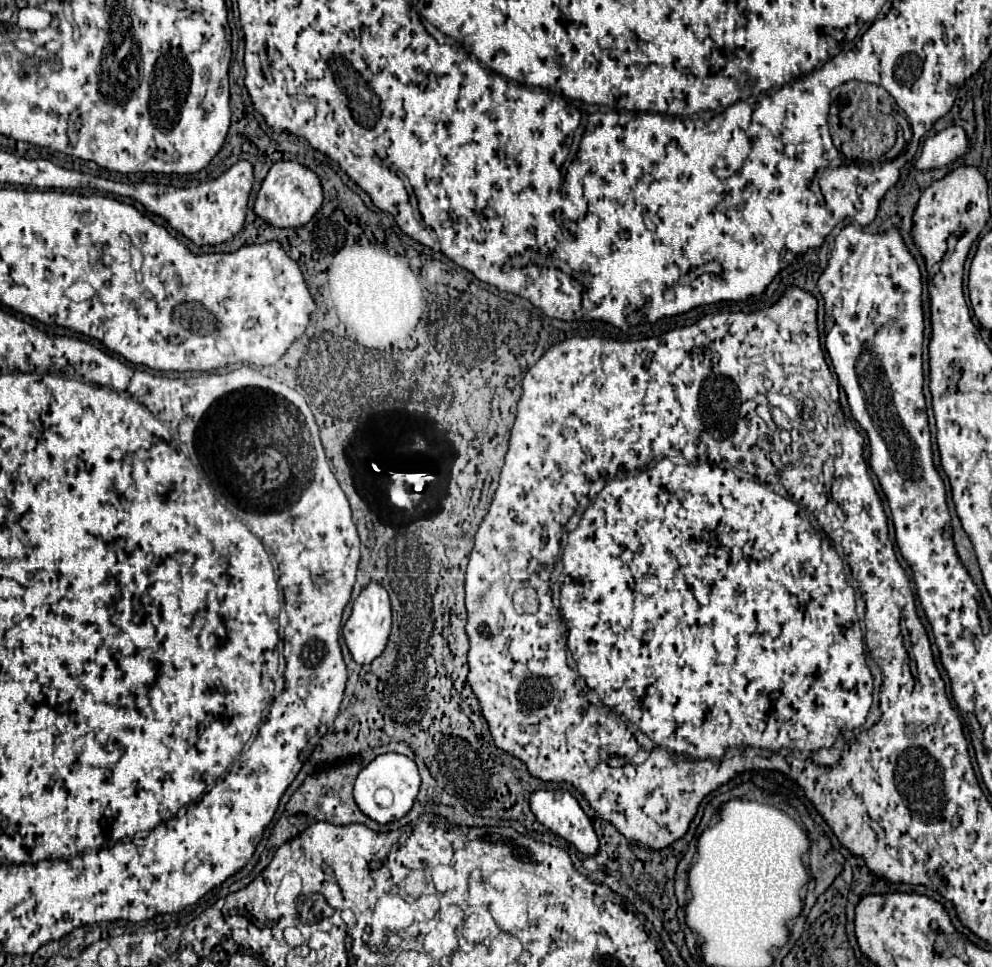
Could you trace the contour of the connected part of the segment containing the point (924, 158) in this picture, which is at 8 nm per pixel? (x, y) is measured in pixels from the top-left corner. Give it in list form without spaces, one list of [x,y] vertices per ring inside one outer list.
[[[947,127],[941,133],[927,137],[921,157],[917,159],[917,169],[941,169],[955,163],[969,151],[969,137],[963,127]]]

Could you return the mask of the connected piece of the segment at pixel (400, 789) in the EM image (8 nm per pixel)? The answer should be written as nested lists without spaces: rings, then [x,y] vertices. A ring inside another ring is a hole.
[[[383,753],[383,755],[377,755],[367,767],[361,769],[361,773],[357,775],[357,781],[355,781],[355,791],[353,791],[353,797],[359,805],[359,809],[371,817],[373,821],[377,823],[389,823],[389,821],[395,821],[395,819],[401,819],[411,807],[413,807],[413,801],[417,797],[417,791],[419,791],[419,785],[421,785],[421,777],[419,777],[419,771],[417,771],[417,765],[413,759],[409,759],[407,755],[401,755],[401,753]],[[379,787],[389,787],[393,791],[393,805],[391,807],[379,807],[375,801],[373,801],[373,795]]]

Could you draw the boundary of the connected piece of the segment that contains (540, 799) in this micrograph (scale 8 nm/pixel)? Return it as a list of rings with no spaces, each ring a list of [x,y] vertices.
[[[537,789],[529,797],[529,805],[547,829],[573,843],[581,853],[593,855],[597,851],[599,841],[593,831],[593,823],[569,791]]]

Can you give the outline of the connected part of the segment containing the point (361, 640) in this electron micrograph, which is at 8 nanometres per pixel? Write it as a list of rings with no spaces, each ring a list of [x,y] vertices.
[[[369,581],[369,585],[357,595],[351,615],[349,615],[347,623],[343,625],[343,637],[345,637],[345,643],[347,643],[353,659],[361,665],[369,665],[373,659],[377,659],[387,645],[389,631],[391,631],[389,595],[377,581]]]

